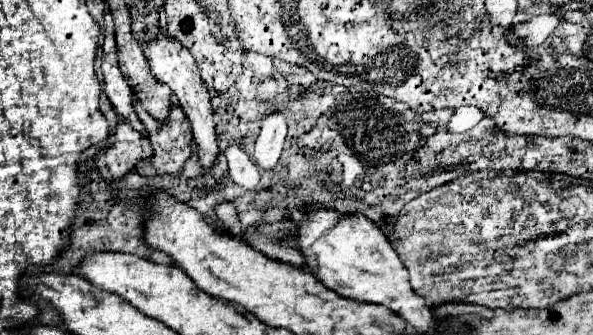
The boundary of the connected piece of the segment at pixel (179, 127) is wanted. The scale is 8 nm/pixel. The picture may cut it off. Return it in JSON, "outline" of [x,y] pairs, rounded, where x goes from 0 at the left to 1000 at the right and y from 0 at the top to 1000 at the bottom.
{"outline":[[[226,316],[226,322],[239,370],[246,376],[253,400],[253,430],[260,442],[256,484],[236,484],[229,513],[246,531],[256,531],[260,519],[263,525],[307,519],[310,484],[324,466],[324,442],[320,442],[324,388],[320,370],[314,364],[307,322],[293,316],[280,376],[266,376],[266,364],[260,364],[260,352],[253,352],[253,340],[239,328],[239,316]]]}

